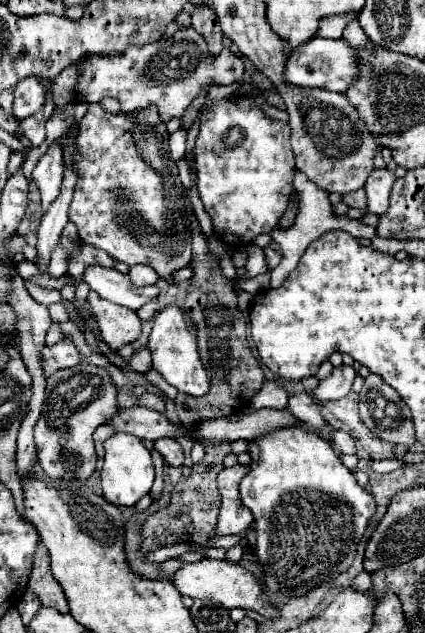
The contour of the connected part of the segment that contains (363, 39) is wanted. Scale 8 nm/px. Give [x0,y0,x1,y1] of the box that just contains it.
[342,19,370,47]

